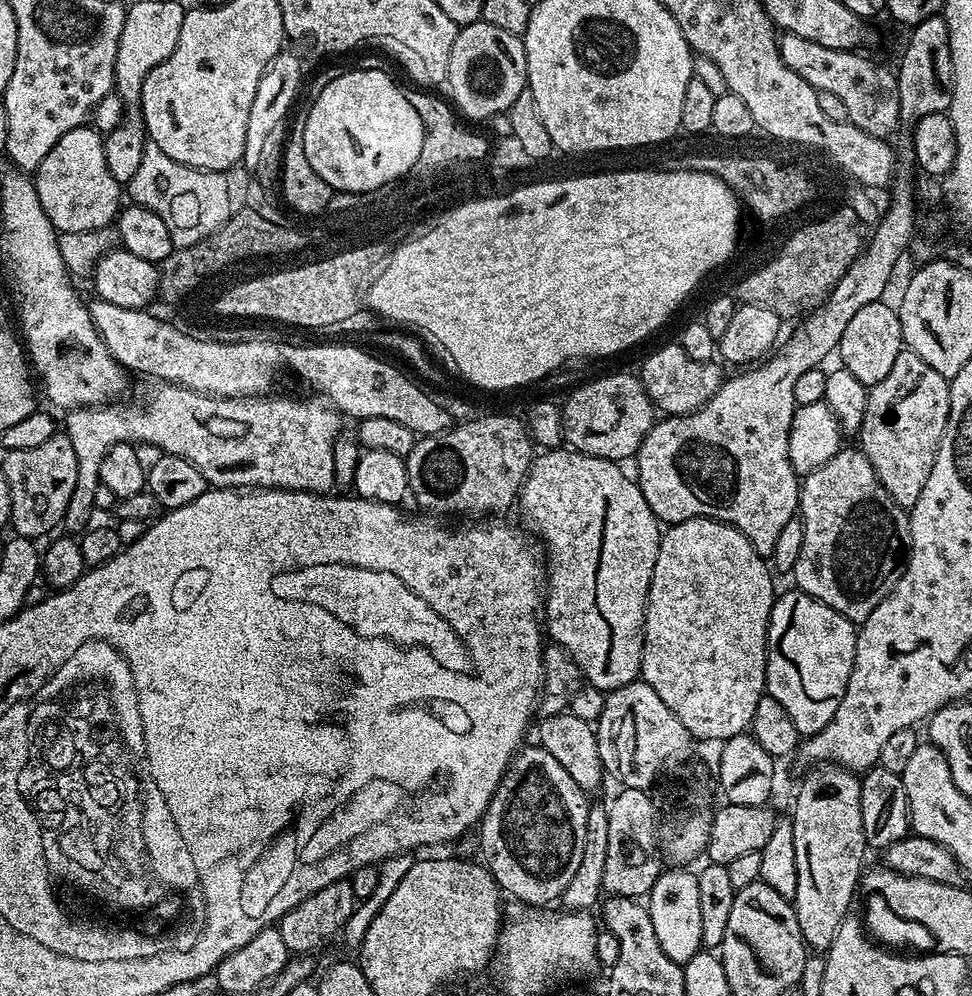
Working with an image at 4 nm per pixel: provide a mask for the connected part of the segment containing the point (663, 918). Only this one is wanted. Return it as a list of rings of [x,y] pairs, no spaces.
[[[661,871],[660,876],[654,882],[651,892],[646,897],[646,907],[650,922],[654,922],[654,935],[658,937],[658,946],[676,964],[681,966],[694,958],[702,948],[702,913],[698,902],[698,875],[693,872],[668,872]]]

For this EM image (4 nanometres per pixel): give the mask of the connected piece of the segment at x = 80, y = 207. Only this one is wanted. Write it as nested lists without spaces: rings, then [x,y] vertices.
[[[92,126],[75,128],[61,138],[36,169],[34,183],[46,218],[60,234],[109,227],[122,208],[122,185],[110,174],[110,166],[106,166],[104,136]]]

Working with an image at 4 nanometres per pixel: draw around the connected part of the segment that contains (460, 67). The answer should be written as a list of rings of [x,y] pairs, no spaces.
[[[483,18],[473,24],[463,25],[457,31],[454,50],[450,50],[450,66],[448,67],[447,87],[452,87],[451,103],[458,109],[461,117],[469,116],[472,120],[488,120],[491,116],[507,113],[518,98],[518,94],[526,91],[528,71],[526,70],[526,54],[521,37],[510,34],[510,30],[502,30],[502,26],[494,26]]]

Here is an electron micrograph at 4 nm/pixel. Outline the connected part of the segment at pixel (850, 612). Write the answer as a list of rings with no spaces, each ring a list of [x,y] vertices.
[[[841,447],[840,452],[830,458],[830,462],[803,477],[798,516],[804,522],[804,537],[794,577],[795,587],[799,591],[838,610],[847,620],[863,622],[870,618],[870,614],[874,614],[878,605],[904,577],[912,539],[908,529],[909,513],[894,503],[892,495],[884,489],[874,466],[863,452],[852,448]]]

